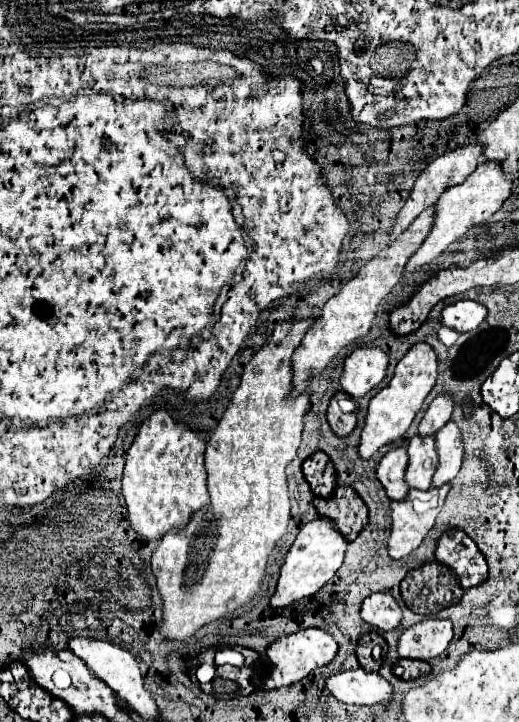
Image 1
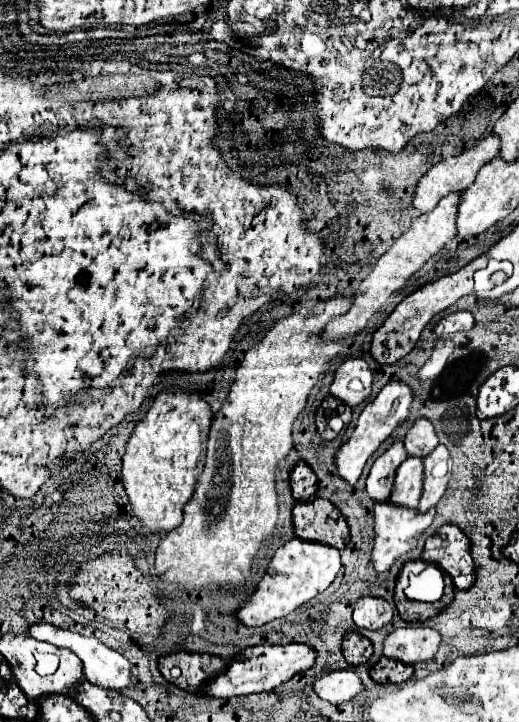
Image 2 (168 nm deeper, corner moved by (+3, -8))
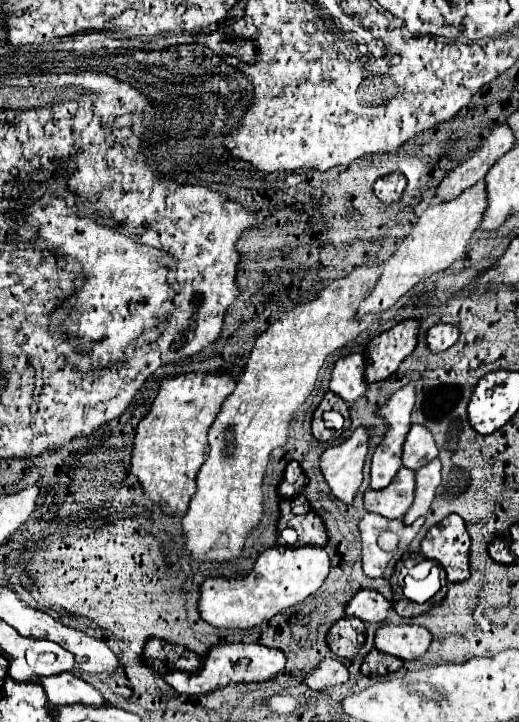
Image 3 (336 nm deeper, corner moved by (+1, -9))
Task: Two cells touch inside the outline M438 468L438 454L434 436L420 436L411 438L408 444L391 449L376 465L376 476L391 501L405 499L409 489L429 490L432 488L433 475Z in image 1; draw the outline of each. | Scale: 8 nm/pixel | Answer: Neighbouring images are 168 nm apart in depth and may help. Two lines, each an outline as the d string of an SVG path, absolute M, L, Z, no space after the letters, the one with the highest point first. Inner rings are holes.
M417 434L406 444L408 471L405 481L410 489L429 490L432 488L433 475L438 468L438 454L434 436Z
M405 445L391 449L376 465L376 476L391 501L401 501L409 493L409 485L405 481L408 471L408 453Z

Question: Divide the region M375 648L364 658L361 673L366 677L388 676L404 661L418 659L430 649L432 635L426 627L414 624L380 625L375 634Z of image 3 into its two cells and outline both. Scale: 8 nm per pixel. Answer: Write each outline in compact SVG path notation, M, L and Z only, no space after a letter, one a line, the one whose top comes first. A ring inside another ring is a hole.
M383 623L374 640L377 651L410 661L422 657L430 649L433 639L430 631L421 625Z
M373 648L363 660L361 664L361 673L366 677L382 677L388 676L388 673L394 673L403 666L404 661L394 657L393 655L387 655L377 651Z

